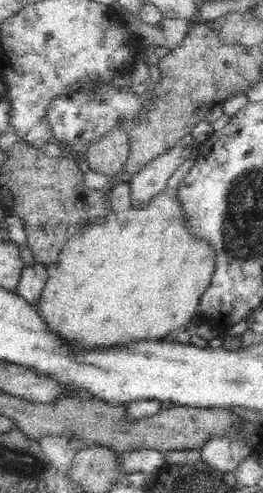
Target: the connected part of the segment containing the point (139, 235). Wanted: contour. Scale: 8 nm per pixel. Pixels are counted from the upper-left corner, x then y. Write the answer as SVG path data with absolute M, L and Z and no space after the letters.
M162 189L160 193L150 197L150 201L146 201L146 203L132 202L130 207L124 209L124 211L112 211L107 215L94 217L94 219L88 221L86 227L71 235L61 249L58 273L48 279L42 293L42 299L40 299L37 307L55 332L79 346L119 346L139 340L163 340L168 333L176 333L181 327L190 323L191 317L195 315L196 311L200 310L202 295L210 287L216 269L218 269L218 250L215 245L209 239L191 231L189 215L187 215L179 195L176 193L176 196L172 197L172 195L166 193L165 189Z

